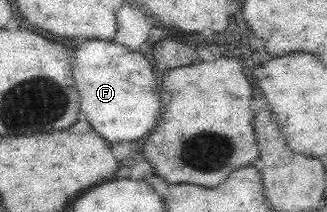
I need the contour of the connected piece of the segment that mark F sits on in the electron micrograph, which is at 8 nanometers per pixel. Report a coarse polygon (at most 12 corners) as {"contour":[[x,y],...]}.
{"contour":[[109,40],[73,53],[79,111],[107,141],[161,113],[151,63]]}

